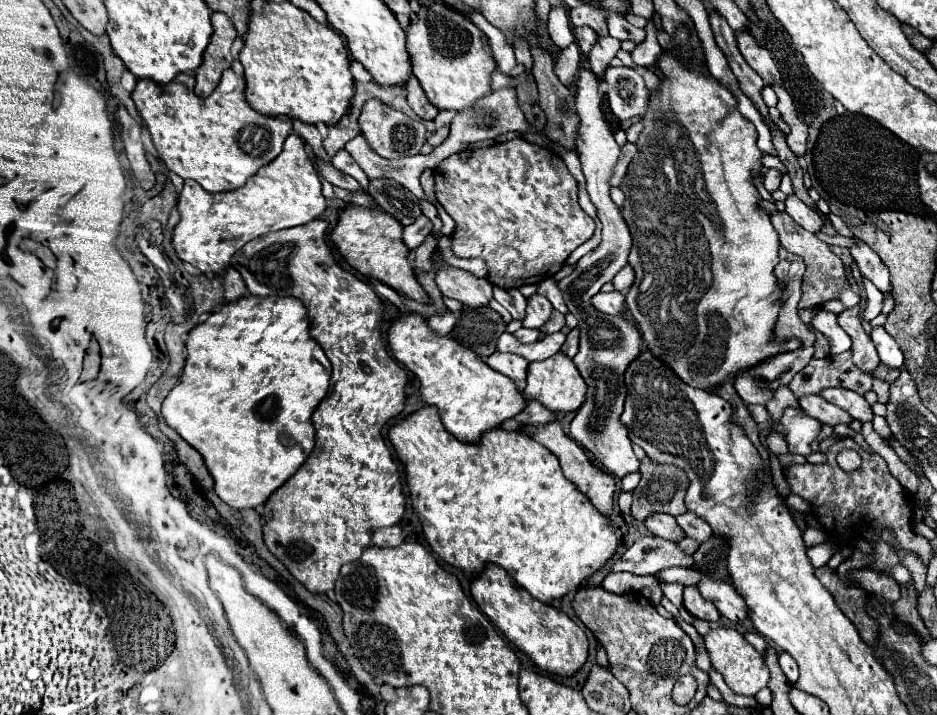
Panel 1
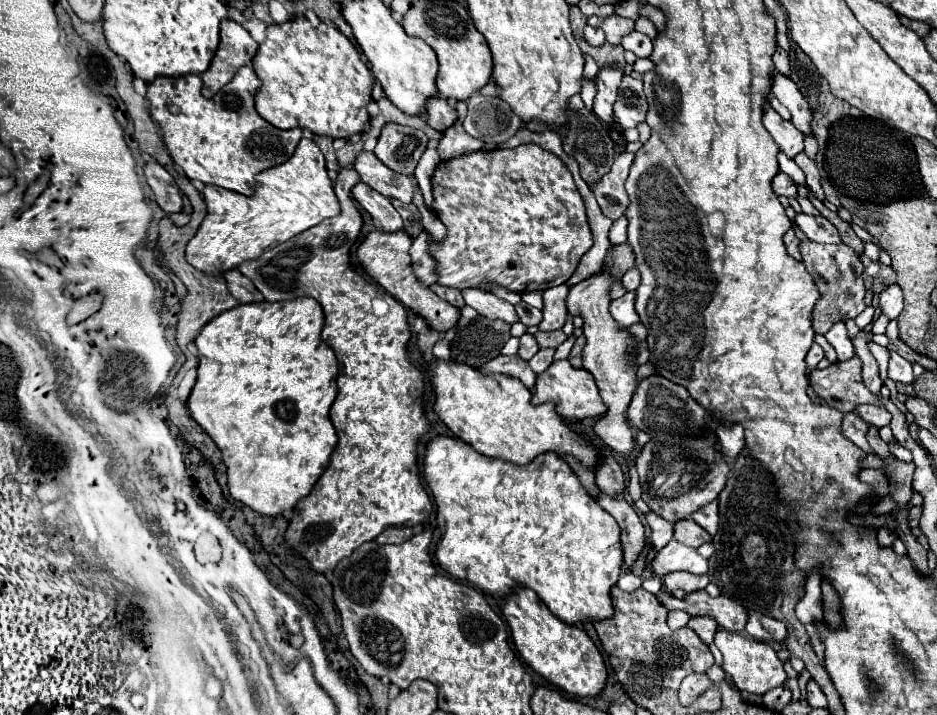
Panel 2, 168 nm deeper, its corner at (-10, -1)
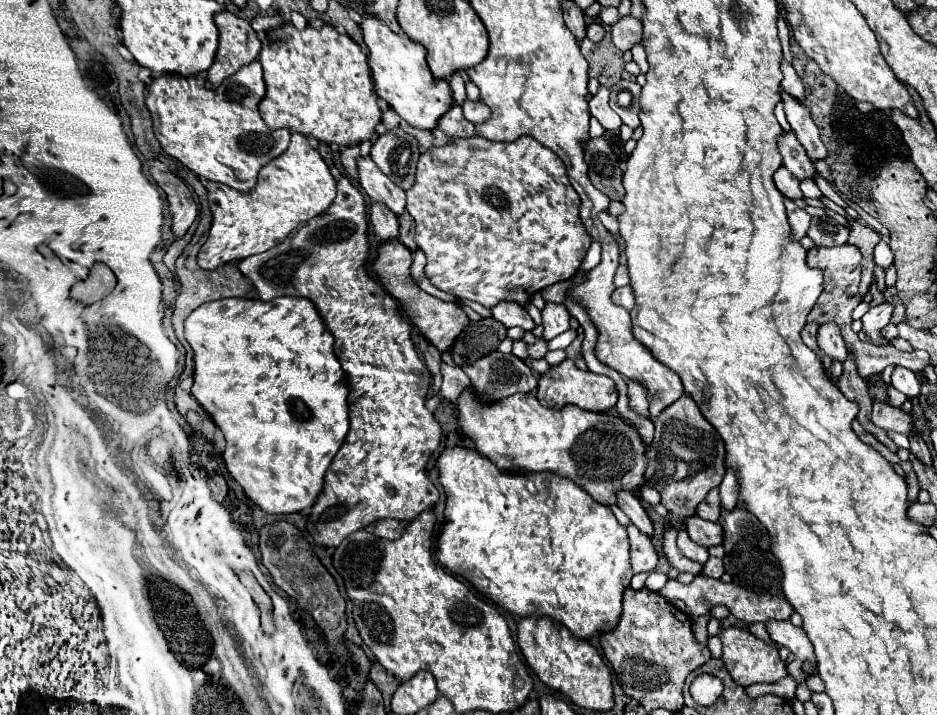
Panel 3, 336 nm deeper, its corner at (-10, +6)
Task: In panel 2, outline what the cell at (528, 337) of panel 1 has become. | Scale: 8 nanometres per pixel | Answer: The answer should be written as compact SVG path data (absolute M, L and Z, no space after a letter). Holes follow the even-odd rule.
M525 333L523 337L519 337L519 351L517 351L517 355L521 355L521 359L529 361L537 351L539 351L539 345L537 345L533 335Z

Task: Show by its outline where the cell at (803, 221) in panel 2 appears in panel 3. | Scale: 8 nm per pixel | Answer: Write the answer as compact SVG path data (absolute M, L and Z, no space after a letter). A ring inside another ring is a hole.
M813 216L807 236L819 246L839 246L849 238L849 230L827 216Z

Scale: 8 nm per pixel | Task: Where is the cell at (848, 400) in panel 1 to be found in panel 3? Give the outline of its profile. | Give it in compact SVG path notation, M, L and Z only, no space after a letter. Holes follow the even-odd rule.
M875 402L871 412L871 422L883 430L895 430L901 434L909 434L913 430L911 414L905 414L901 408Z

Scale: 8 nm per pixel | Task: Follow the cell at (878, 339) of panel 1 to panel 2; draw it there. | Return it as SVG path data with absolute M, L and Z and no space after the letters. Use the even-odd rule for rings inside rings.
M891 351L891 359L889 359L889 379L893 379L895 383L913 383L913 371L911 371L911 363L907 359L903 359L901 355L897 355L895 351Z

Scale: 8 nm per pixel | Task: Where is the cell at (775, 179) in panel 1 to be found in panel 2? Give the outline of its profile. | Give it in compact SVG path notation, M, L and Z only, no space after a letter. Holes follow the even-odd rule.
M777 173L773 179L773 191L775 195L785 195L785 197L797 197L797 185L793 179L785 173Z

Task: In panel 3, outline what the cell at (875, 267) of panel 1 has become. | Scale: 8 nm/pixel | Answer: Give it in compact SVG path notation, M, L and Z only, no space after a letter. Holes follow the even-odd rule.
M883 302L875 308L871 308L863 318L863 332L871 338L873 344L887 344L887 340L881 338L881 328L885 328L891 322L891 314L893 314L893 304Z

